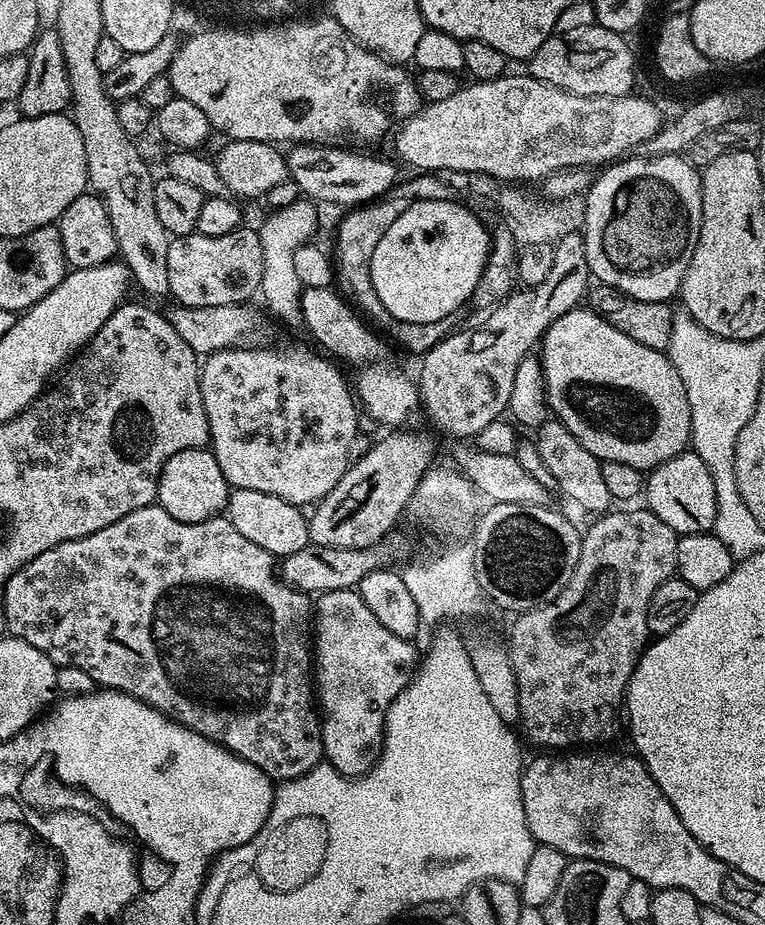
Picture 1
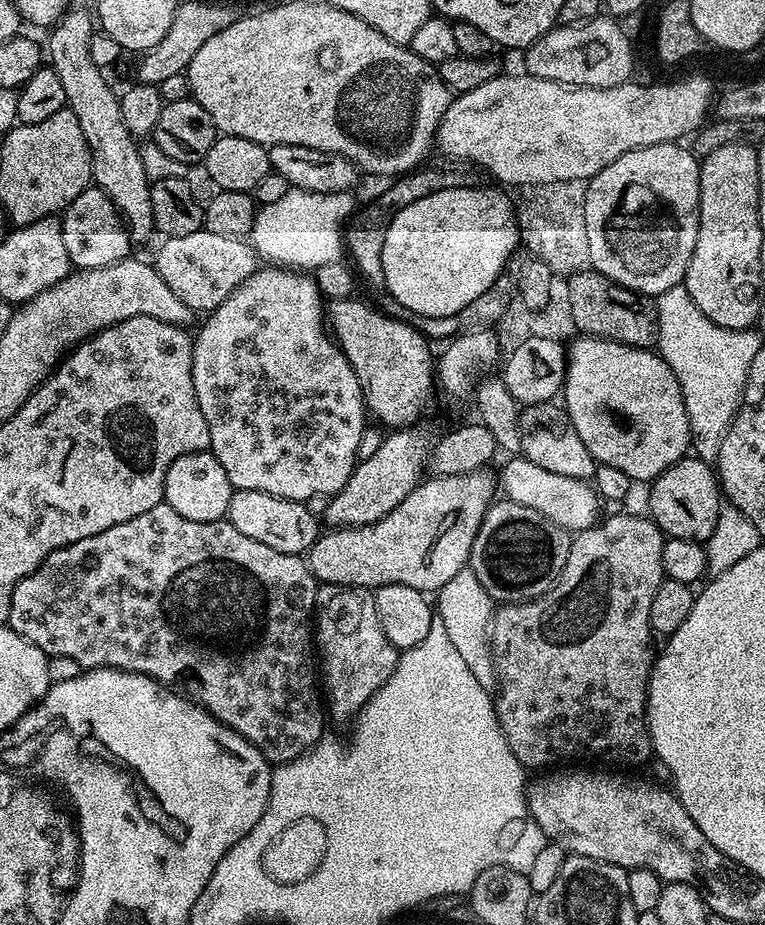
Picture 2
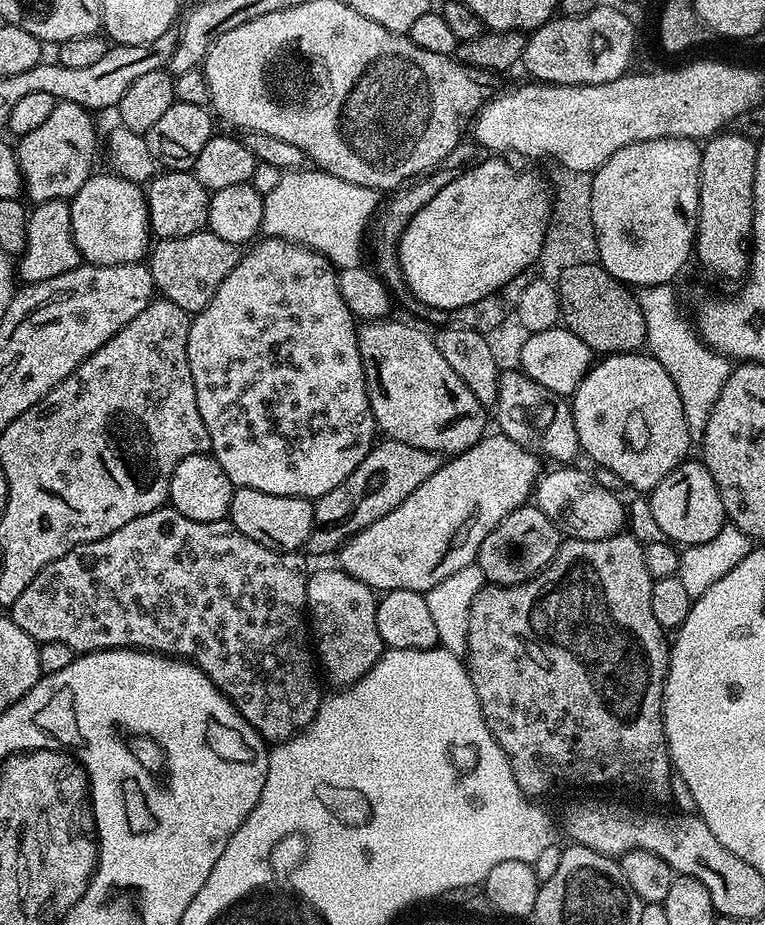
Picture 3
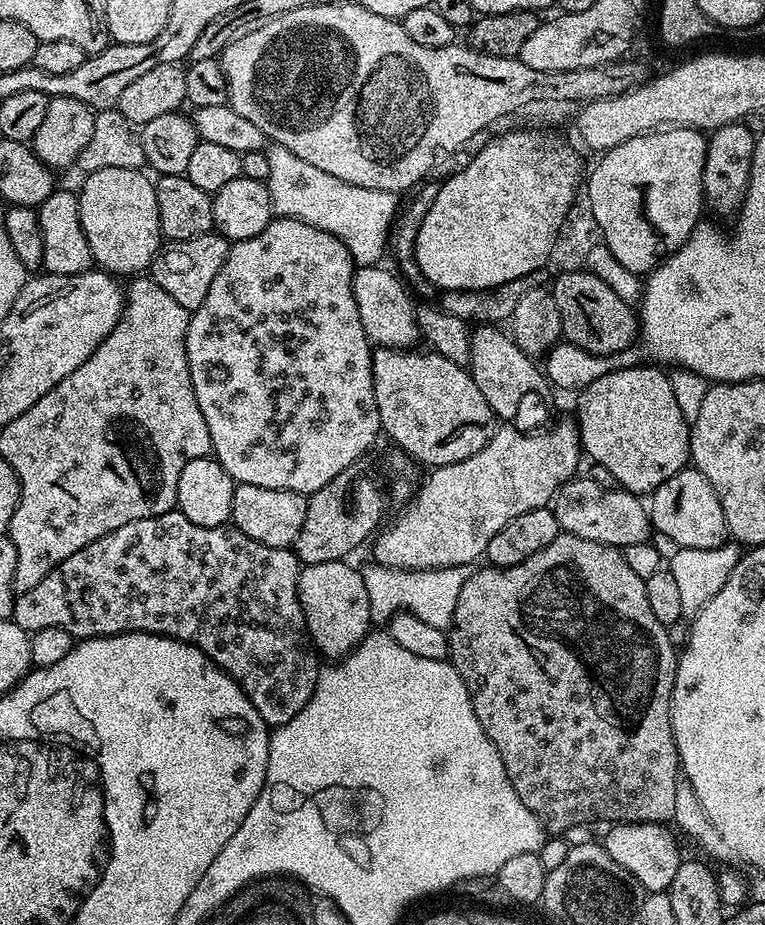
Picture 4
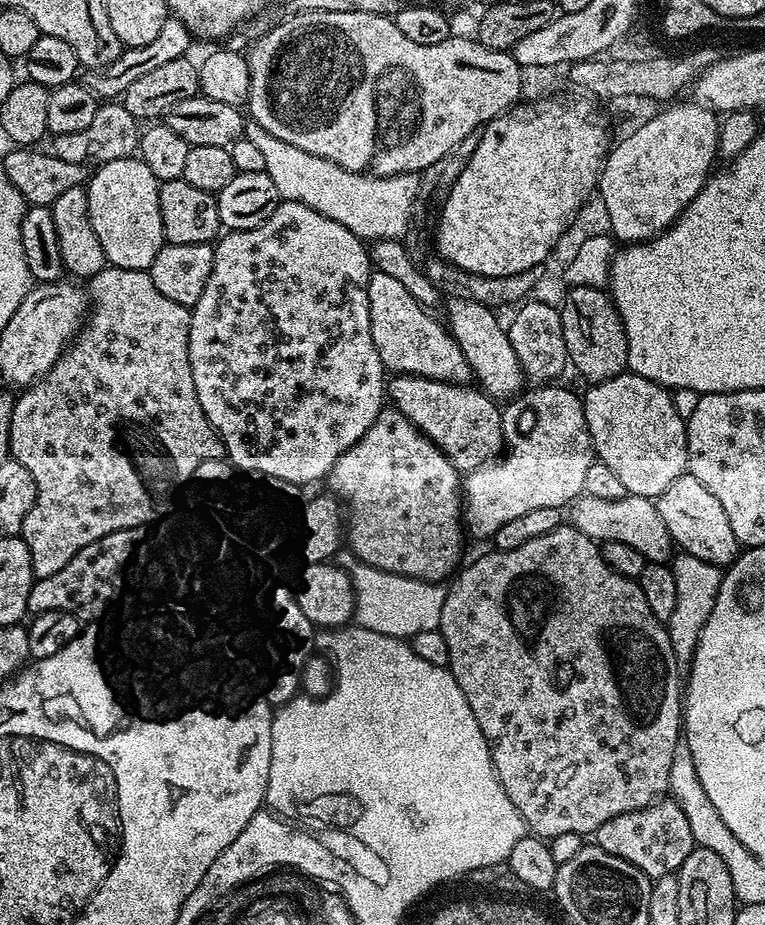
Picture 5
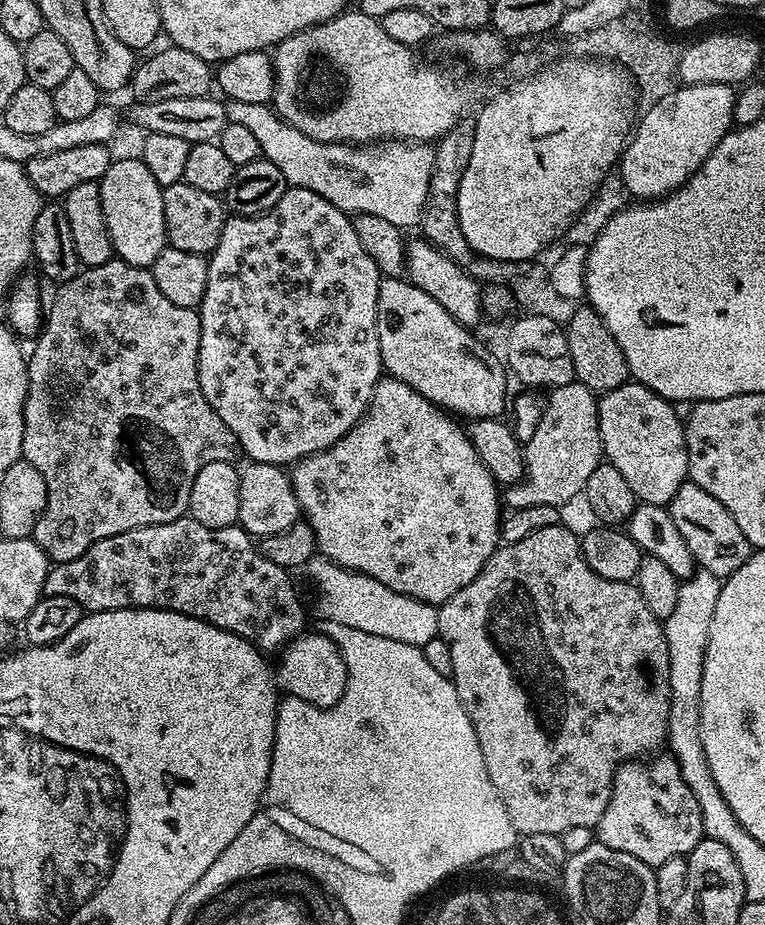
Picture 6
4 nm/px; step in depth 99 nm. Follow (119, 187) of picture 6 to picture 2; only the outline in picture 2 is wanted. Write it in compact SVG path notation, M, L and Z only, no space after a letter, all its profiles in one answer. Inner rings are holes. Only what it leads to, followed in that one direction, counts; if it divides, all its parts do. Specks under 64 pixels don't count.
M90 186L82 190L82 194L78 194L78 198L74 198L74 202L64 209L60 225L62 238L66 242L66 254L70 254L73 269L108 267L128 258L133 251L132 238L128 235L120 211L98 187Z

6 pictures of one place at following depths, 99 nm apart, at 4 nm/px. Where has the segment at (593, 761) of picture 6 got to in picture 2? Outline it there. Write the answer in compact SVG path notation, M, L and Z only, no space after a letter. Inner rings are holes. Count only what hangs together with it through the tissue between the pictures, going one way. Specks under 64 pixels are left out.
M612 516L601 519L592 528L587 528L581 532L575 533L572 536L572 545L570 546L570 558L566 558L566 566L562 566L562 574L554 582L554 586L550 590L546 590L546 594L542 594L533 600L527 600L521 604L506 604L495 609L495 615L492 618L491 626L491 647L493 665L496 668L496 685L500 693L495 693L494 703L496 706L496 717L502 726L502 734L506 734L506 742L510 742L510 750L514 750L514 758L518 758L518 762L524 765L525 769L532 770L532 768L540 768L536 770L544 770L547 764L556 764L559 760L568 760L571 756L600 756L603 752L629 752L632 756L649 755L650 741L648 738L648 725L646 717L648 715L648 679L652 673L652 665L654 663L654 651L652 652L652 640L654 641L654 633L650 626L650 605L654 603L654 594L658 594L658 586L666 578L664 575L664 567L662 566L662 548L665 542L665 535L660 531L655 520L644 516Z

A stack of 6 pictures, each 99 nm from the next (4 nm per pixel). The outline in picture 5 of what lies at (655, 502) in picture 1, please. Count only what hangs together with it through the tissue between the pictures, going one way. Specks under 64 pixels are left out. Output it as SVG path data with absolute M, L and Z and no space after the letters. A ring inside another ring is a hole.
M687 474L674 478L674 482L670 482L670 486L666 486L666 490L662 490L662 494L655 497L655 502L658 514L662 514L662 522L666 522L666 530L670 530L673 545L681 553L702 558L702 562L721 566L730 566L736 561L742 546L738 538L734 538L734 530L730 530L730 518L726 518L726 510L722 510L722 502L718 502L718 498L714 498L714 494L710 494L710 490L706 490L706 486L698 482L698 478Z

